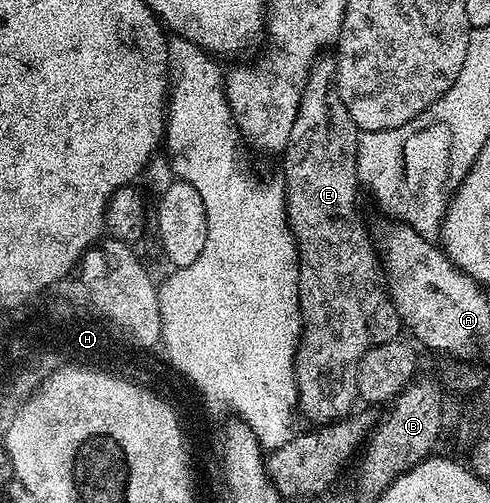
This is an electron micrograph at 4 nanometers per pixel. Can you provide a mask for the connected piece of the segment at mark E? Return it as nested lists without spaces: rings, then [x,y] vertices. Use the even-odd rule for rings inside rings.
[[[322,55],[313,62],[309,69],[309,78],[305,84],[305,90],[301,96],[301,105],[297,109],[297,118],[291,127],[291,139],[289,145],[283,150],[285,157],[285,210],[289,226],[293,232],[293,238],[297,244],[297,258],[299,259],[299,303],[301,304],[301,345],[297,348],[297,363],[293,366],[297,376],[297,403],[300,412],[306,413],[313,423],[332,423],[340,421],[342,417],[348,417],[354,412],[358,404],[359,394],[357,391],[357,364],[363,359],[363,355],[373,345],[382,345],[394,340],[398,336],[397,332],[402,332],[403,326],[399,315],[393,306],[393,300],[389,297],[389,287],[383,262],[377,252],[374,238],[369,238],[369,233],[365,230],[365,225],[361,222],[361,217],[357,214],[357,189],[359,190],[359,178],[357,176],[357,134],[359,132],[355,119],[351,119],[351,111],[343,107],[343,99],[339,95],[336,87],[337,80],[337,58],[333,55]]]

